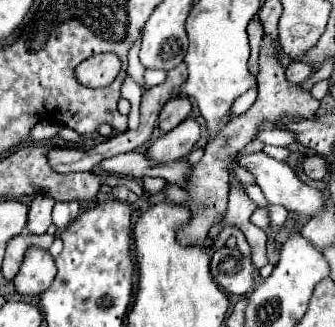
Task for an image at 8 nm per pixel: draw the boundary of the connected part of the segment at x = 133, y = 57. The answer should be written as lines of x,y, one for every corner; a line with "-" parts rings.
142,31
140,33
140,37
134,43
132,48
128,53
128,68
127,73
135,80
136,83
142,88
142,91
145,92
143,83
144,83
144,74
145,68
141,64
138,53
141,47
141,39
142,39

